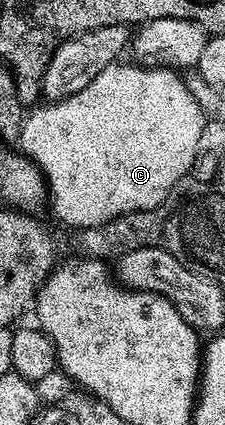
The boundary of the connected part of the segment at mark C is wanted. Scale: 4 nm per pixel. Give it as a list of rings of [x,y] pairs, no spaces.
[[[117,61],[106,69],[102,69],[102,73],[98,73],[98,77],[94,77],[94,81],[90,81],[90,85],[86,85],[86,89],[78,89],[78,93],[65,99],[45,102],[43,104],[45,107],[33,106],[24,116],[24,124],[18,140],[19,150],[31,159],[43,173],[50,207],[52,203],[53,213],[68,227],[76,227],[75,229],[97,227],[119,215],[154,209],[160,202],[165,201],[174,185],[195,165],[196,155],[200,154],[198,141],[204,132],[206,111],[190,93],[187,82],[183,78],[181,80],[172,79],[173,72],[167,67],[145,67],[132,61],[124,62]]]

